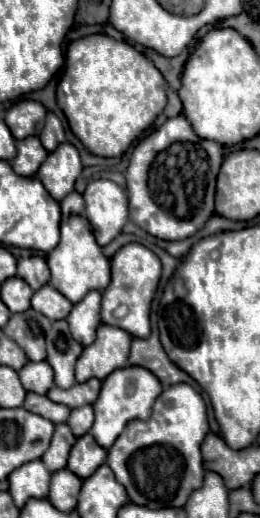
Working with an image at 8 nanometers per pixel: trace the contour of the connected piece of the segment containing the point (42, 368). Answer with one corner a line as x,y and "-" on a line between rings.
46,360
42,362
26,362
18,370
20,382
28,392
46,394
54,386
54,372

